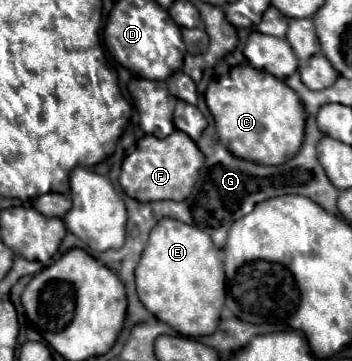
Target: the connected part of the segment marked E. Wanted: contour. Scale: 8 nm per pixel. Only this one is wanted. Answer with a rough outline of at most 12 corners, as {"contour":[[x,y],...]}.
{"contour":[[161,218],[135,280],[191,338],[215,332],[223,262],[203,230]]}

